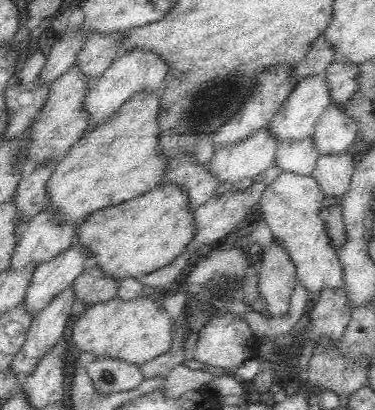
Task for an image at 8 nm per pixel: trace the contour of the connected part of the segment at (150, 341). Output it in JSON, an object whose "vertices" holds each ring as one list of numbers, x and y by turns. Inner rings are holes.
{"vertices":[[145,293,130,301,116,297,88,306,72,325,70,343,81,352,95,353,96,358,109,356,141,366,171,347,171,317,158,308,157,298,153,295]]}

